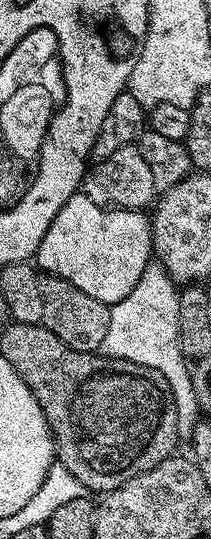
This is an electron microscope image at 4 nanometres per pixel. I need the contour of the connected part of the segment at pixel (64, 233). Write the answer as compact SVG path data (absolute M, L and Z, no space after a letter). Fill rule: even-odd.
M78 191L73 194L63 207L59 207L59 215L51 219L51 227L47 227L47 235L43 235L43 243L39 243L35 254L35 265L42 274L67 279L83 295L91 295L91 299L99 299L107 306L113 306L127 295L131 295L135 283L139 283L139 275L143 275L143 267L154 256L152 228L137 225L138 214L132 209L104 209L99 203L91 203L91 199Z

